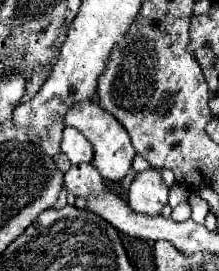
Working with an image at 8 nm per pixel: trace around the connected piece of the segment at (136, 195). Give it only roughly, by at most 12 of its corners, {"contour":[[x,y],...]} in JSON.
{"contour":[[154,168],[132,180],[128,206],[156,216],[168,202],[168,186]]}

